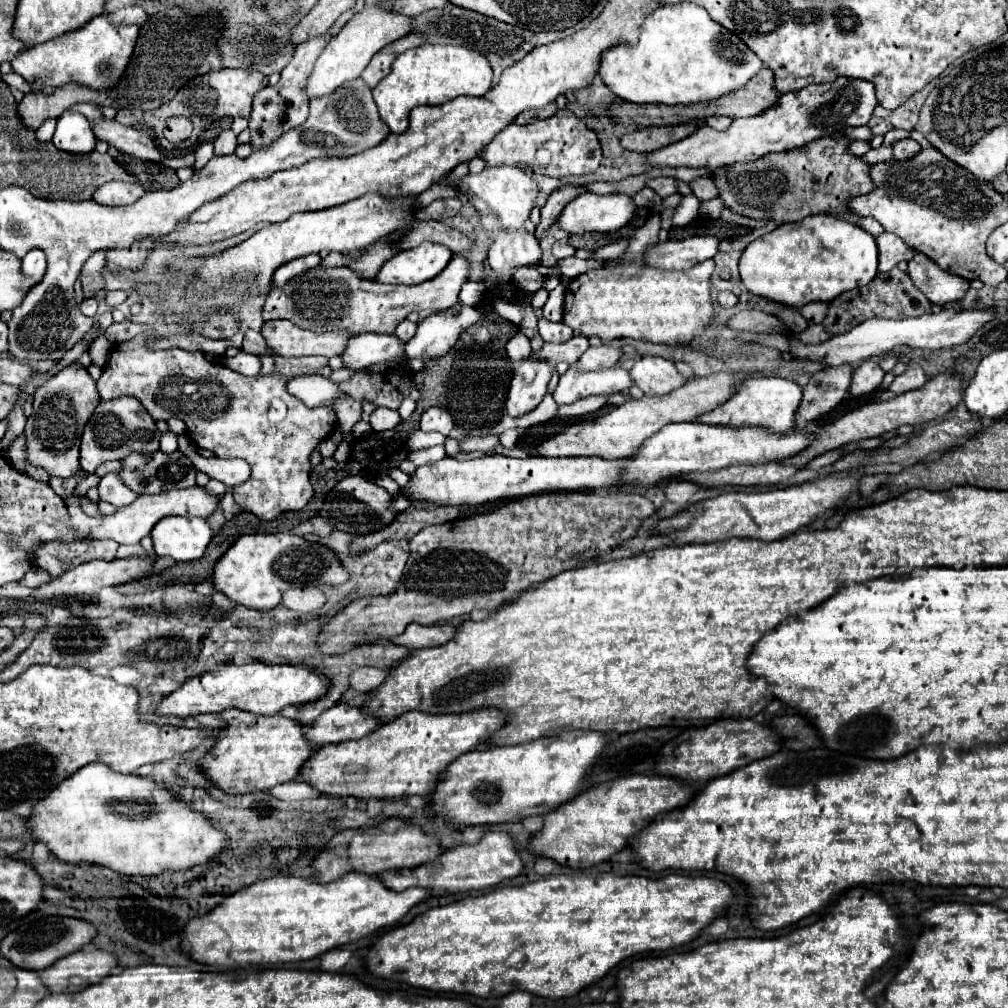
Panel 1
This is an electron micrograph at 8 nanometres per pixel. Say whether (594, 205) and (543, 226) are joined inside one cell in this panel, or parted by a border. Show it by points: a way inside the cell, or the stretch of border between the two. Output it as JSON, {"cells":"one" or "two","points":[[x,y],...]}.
{"cells":"two","points":[[557,223],[562,210],[574,198],[587,191]]}

